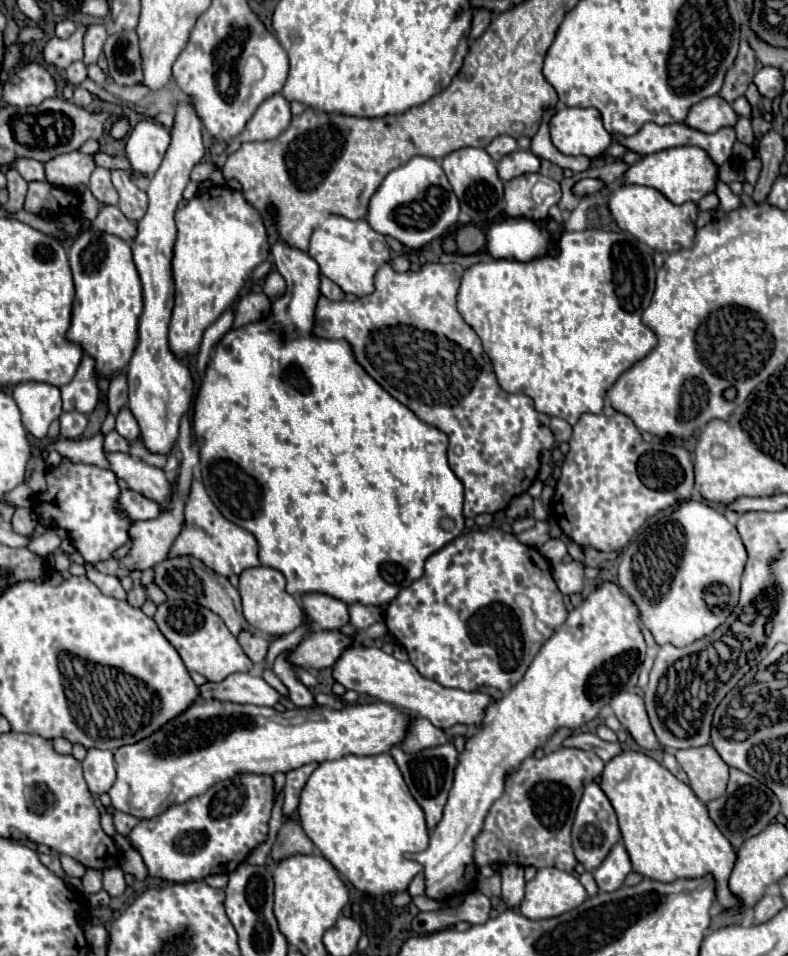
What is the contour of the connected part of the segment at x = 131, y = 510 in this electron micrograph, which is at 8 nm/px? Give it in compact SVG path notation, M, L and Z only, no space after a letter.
M121 491L121 509L133 521L157 519L163 513L163 509L161 509L161 505L157 505L157 501L149 501L145 495L135 493L135 491Z

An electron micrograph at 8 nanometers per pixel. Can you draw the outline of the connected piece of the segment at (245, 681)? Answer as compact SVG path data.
M233 673L221 683L203 685L201 697L273 707L281 699L281 693L275 691L271 685L267 685L263 677L251 673Z

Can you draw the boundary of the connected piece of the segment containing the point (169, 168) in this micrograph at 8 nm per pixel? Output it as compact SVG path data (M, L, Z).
M189 101L177 107L175 125L171 129L171 145L167 155L157 169L157 173L149 179L147 195L149 209L145 217L137 225L137 237L133 239L133 261L141 277L143 285L143 313L139 317L139 339L135 353L127 365L127 381L129 381L129 409L135 415L143 443L153 453L169 453L179 431L179 419L189 411L193 399L193 379L187 365L169 349L167 327L173 311L173 245L177 237L177 227L173 215L177 205L183 199L183 191L189 183L189 173L205 155L203 139L201 139L201 121L195 115Z

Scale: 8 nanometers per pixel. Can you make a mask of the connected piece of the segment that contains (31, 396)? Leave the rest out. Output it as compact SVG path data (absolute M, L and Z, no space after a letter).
M19 383L13 389L13 399L21 411L21 421L25 429L43 439L51 421L59 419L61 415L61 391L49 383Z

